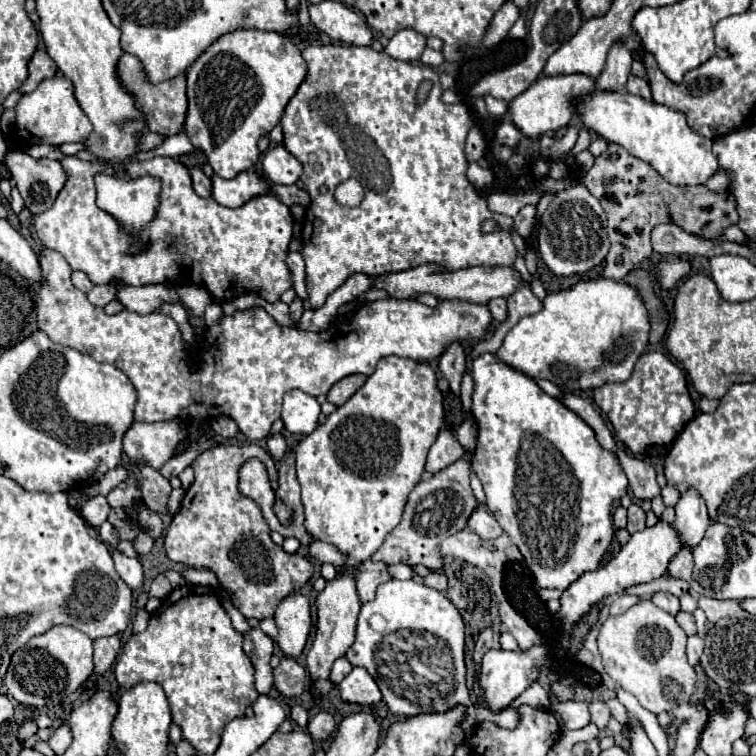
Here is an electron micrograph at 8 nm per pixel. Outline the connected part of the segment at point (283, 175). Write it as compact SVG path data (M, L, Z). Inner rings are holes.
M282 144L266 150L262 168L264 174L276 184L296 184L302 174L302 164Z

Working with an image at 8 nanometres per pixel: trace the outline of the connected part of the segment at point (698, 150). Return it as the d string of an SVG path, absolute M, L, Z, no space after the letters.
M592 92L578 102L578 114L588 130L594 130L608 142L620 144L628 154L650 164L670 184L704 184L712 178L720 164L712 152L712 140L694 132L680 110L620 92Z

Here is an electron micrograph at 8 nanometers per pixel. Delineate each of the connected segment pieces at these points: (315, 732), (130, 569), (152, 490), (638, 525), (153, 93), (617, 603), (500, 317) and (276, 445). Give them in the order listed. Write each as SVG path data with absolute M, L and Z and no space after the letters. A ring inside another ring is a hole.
M326 710L318 712L314 718L310 718L308 732L310 732L312 738L326 740L334 732L334 718L332 718L332 714L326 712Z
M112 546L112 558L114 558L114 564L116 564L116 570L120 574L120 578L132 588L140 588L142 586L142 566L136 558L128 558L126 554L122 554L120 550L116 550L116 546Z
M138 462L138 468L142 474L140 490L142 490L144 504L158 514L166 514L166 502L168 502L168 496L172 490L170 482L158 470L154 470L152 466L148 466L144 462Z
M632 504L628 508L628 528L626 530L630 534L634 534L634 532L644 530L644 528L646 528L646 514L644 514L644 510L638 504Z
M122 54L122 58L118 60L118 74L120 80L124 84L124 88L134 96L136 106L146 114L148 118L148 128L164 138L174 136L184 132L184 120L186 120L186 112L188 112L188 98L186 98L186 72L178 74L176 78L164 80L160 84L152 84L148 82L148 76L140 64L140 60L136 60L136 56L132 54Z
M620 594L614 602L612 602L612 606L610 606L610 614L624 614L628 608L632 608L634 604L638 604L640 602L640 598L638 596L630 596L630 594Z
M504 298L490 300L486 306L490 308L490 314L492 314L492 318L494 318L494 320L498 320L498 322L504 322L504 320L506 320L508 310L506 310L506 300L504 300Z
M272 434L272 436L268 436L268 452L272 454L274 460L284 458L286 448L288 448L288 444L286 444L286 440L284 440L282 434Z

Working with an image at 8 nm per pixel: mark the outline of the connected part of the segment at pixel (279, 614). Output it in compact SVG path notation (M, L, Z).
M298 592L286 596L276 608L276 626L276 644L280 646L280 650L290 658L300 656L310 634L308 598Z

